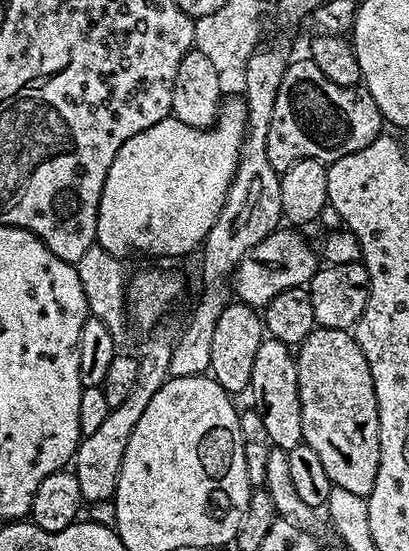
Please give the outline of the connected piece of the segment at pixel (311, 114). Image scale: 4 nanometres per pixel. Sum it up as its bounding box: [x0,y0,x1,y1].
[266,57,386,173]

